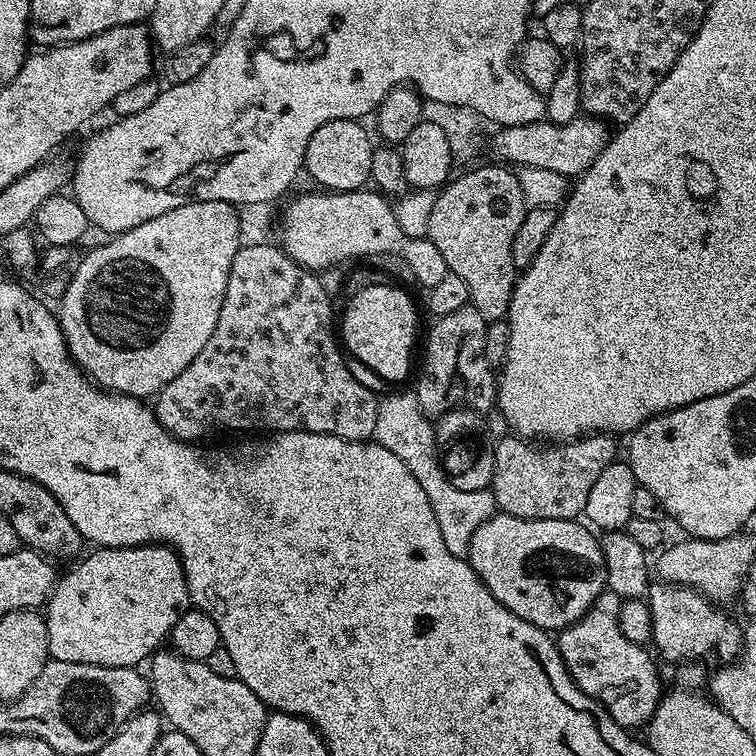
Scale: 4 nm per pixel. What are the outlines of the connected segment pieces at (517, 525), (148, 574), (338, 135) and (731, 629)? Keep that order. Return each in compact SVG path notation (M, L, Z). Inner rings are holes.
M494 515L474 530L466 559L506 610L545 630L569 628L581 620L608 583L597 533L579 519L523 520Z
M140 544L136 548L92 550L68 573L61 575L46 601L46 634L49 657L58 662L82 662L107 668L136 668L147 661L169 639L180 613L189 611L186 574L176 549L167 544Z
M331 120L314 130L310 146L306 146L303 171L309 172L321 189L329 193L352 192L369 183L374 141L362 125L360 120Z
M656 582L646 593L650 618L652 619L652 644L660 651L659 659L692 662L704 658L707 652L721 656L724 662L732 662L742 652L742 628L727 616L723 607L708 600L695 588L678 584Z

